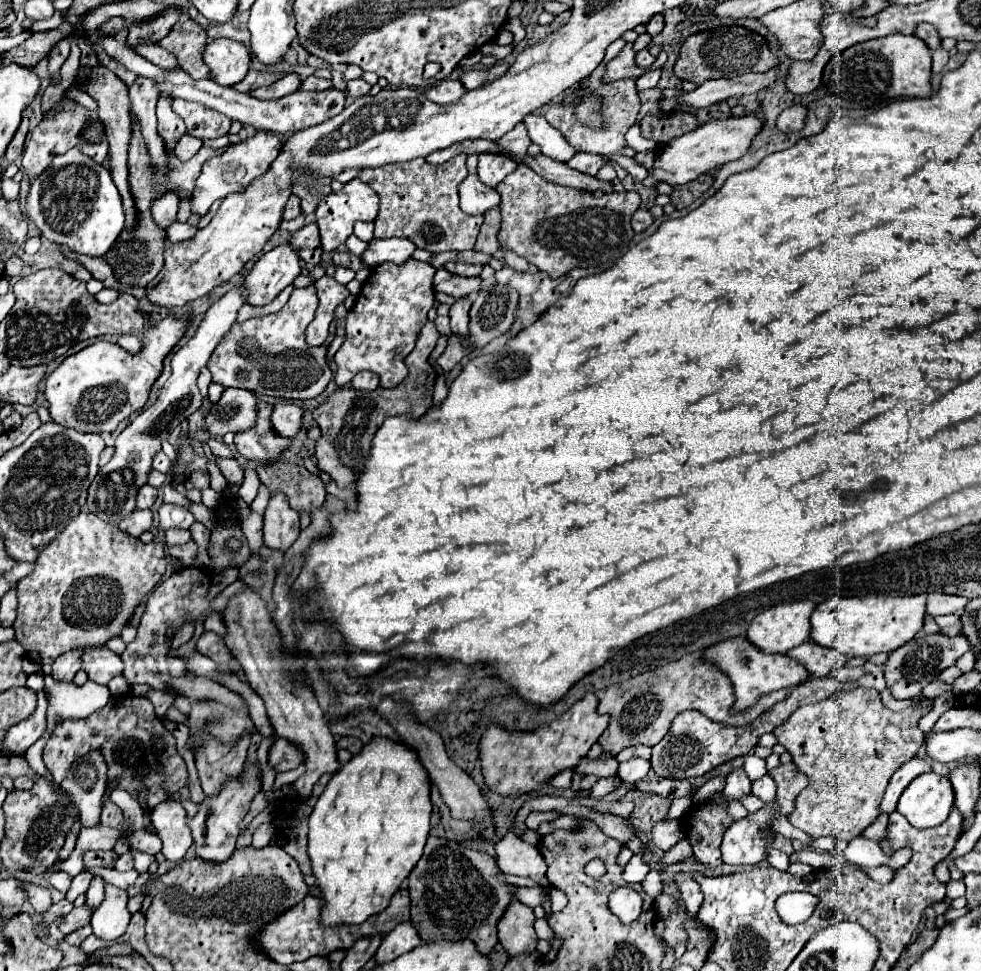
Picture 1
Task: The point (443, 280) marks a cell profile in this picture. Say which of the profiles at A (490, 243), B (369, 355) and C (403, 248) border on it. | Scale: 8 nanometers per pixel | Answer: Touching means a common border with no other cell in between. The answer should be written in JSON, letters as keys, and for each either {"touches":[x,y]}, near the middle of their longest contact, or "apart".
{"A":"apart","B":{"touches":[432,280]},"C":"apart"}

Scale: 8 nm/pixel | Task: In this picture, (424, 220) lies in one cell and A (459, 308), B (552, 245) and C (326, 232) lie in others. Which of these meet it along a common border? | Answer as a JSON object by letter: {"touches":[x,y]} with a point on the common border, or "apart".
{"A":"apart","B":"apart","C":{"touches":[374,192]}}

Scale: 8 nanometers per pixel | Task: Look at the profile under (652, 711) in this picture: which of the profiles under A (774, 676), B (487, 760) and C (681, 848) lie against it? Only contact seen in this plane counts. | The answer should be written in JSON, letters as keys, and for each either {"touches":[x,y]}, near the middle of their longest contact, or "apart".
{"A":{"touches":[725,673]},"B":{"touches":[602,714]},"C":"apart"}

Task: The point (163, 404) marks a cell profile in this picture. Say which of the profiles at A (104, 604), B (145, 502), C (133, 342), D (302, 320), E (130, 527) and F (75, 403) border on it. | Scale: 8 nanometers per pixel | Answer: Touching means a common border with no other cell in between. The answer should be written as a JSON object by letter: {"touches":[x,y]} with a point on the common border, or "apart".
{"A":{"touches":[100,518]},"B":{"touches":[136,494]},"C":"apart","D":{"touches":[218,343]},"E":{"touches":[126,516]},"F":{"touches":[135,413]}}

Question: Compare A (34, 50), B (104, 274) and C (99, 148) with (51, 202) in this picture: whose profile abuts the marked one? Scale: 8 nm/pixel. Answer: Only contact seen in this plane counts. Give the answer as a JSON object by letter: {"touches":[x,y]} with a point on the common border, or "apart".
{"A":"apart","B":{"touches":[81,253]},"C":{"touches":[90,156]}}

